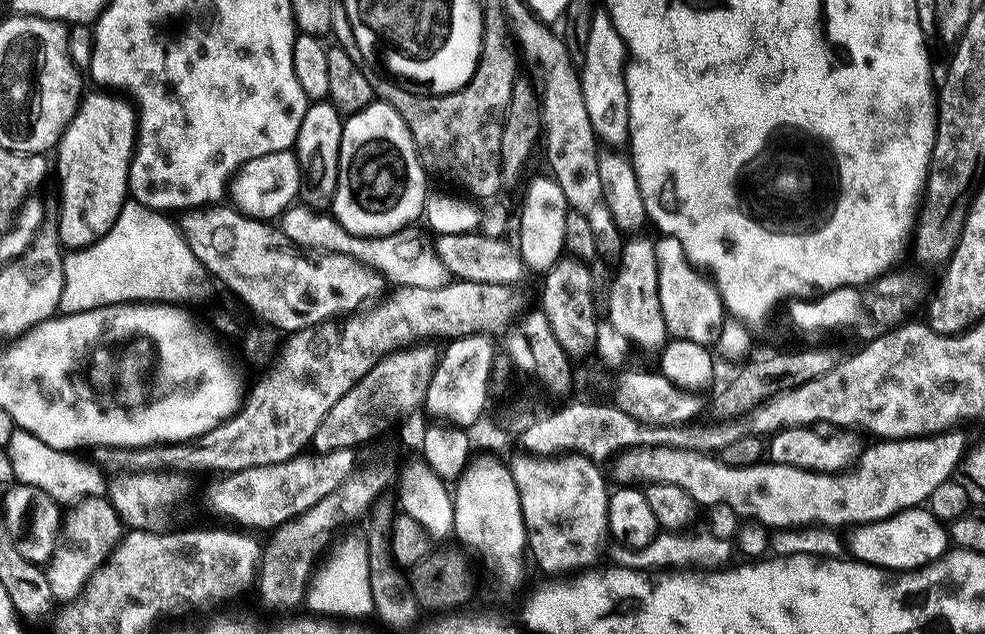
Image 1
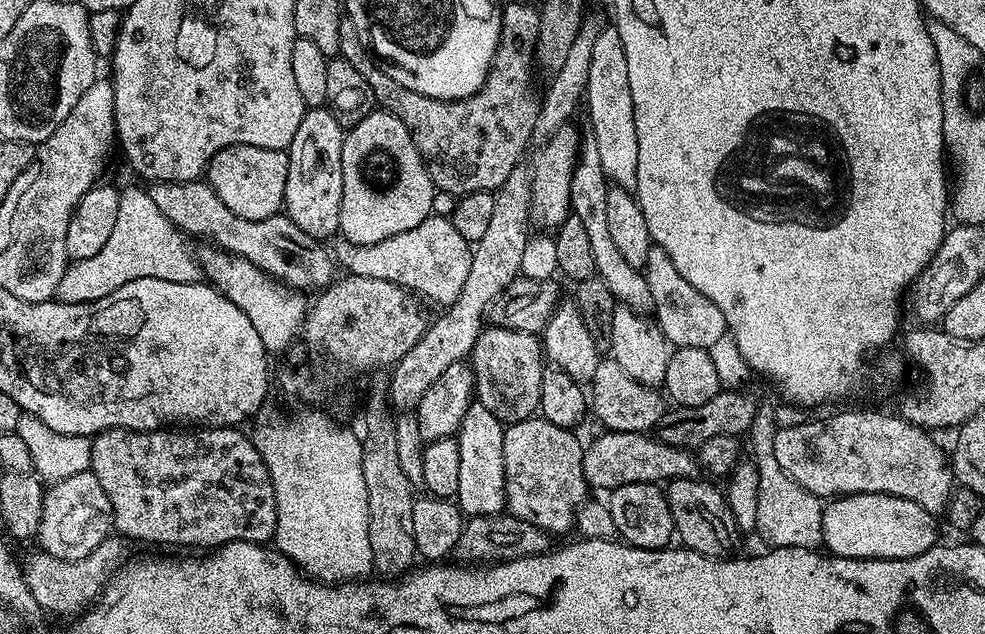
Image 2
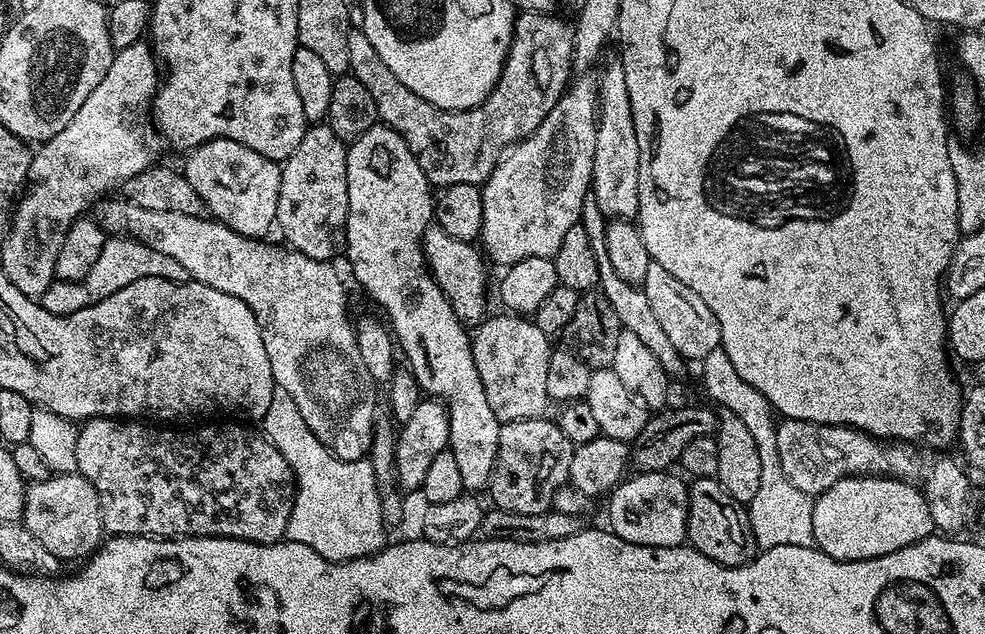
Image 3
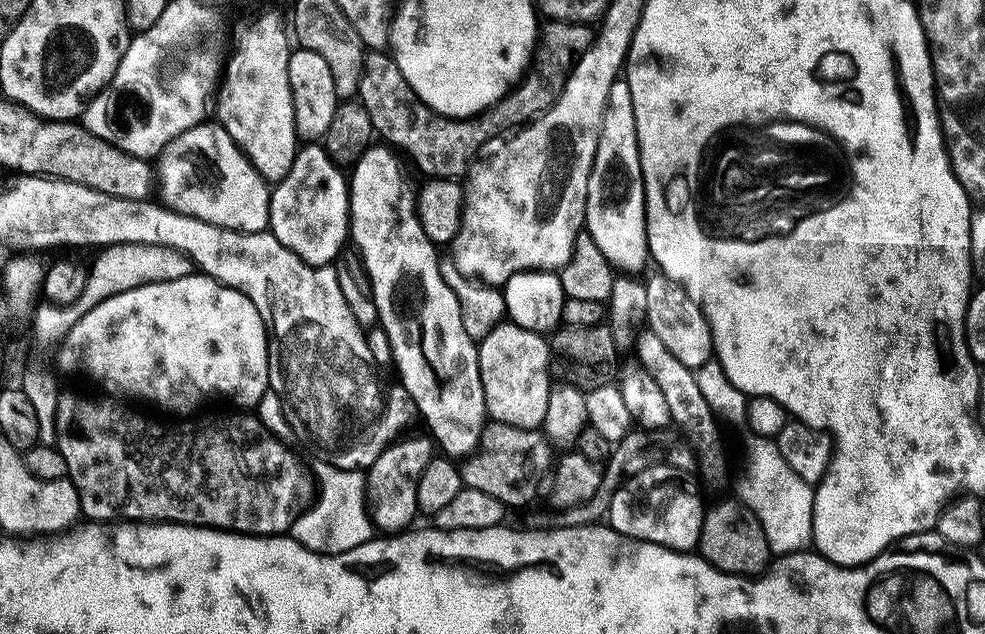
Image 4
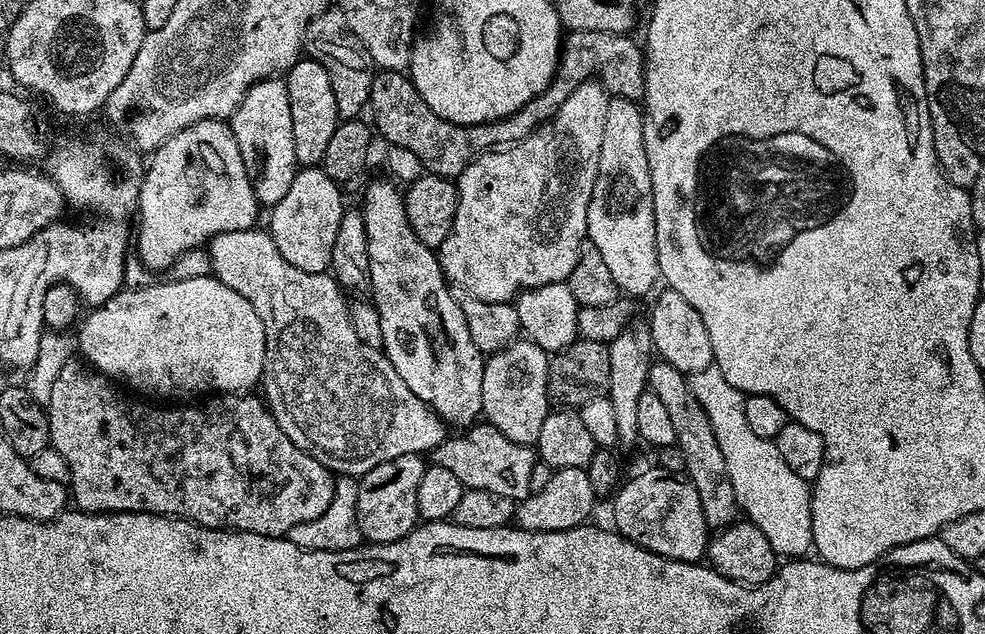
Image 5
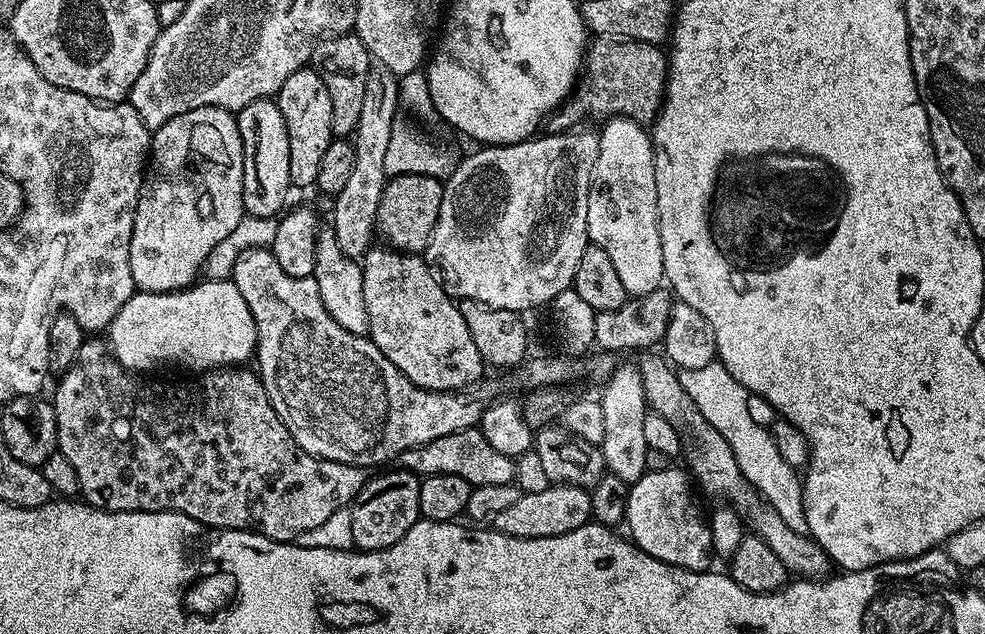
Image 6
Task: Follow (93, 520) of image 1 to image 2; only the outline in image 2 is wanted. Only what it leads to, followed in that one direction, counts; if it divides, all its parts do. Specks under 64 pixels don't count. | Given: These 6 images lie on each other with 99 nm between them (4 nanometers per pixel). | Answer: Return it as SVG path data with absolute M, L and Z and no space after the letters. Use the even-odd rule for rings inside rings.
M90 470L74 474L74 478L55 481L45 491L38 541L40 540L39 547L48 555L62 560L86 558L110 536L113 528L110 498L106 498L102 482L98 482L98 478Z

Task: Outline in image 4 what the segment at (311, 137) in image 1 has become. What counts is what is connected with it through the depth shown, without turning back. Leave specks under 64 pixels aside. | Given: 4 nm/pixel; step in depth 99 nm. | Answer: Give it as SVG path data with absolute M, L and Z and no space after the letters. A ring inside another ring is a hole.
M308 142L297 151L294 158L294 166L271 189L270 214L268 215L268 228L272 236L286 246L302 262L311 264L314 268L322 268L333 263L332 259L339 254L350 240L350 229L348 226L348 186L349 181L342 173L341 165L336 164L330 158L330 154L325 150L323 143Z

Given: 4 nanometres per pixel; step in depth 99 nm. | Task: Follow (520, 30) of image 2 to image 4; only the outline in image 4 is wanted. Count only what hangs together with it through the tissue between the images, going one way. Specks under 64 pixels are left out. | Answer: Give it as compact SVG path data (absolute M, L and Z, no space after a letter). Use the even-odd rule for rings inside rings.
M548 20L545 25L545 28L543 25L539 29L536 49L532 53L531 63L524 75L521 76L519 83L511 92L504 95L494 107L487 108L478 116L457 118L438 115L433 108L426 106L426 102L422 102L422 98L418 98L418 94L414 94L414 90L402 78L402 70L398 70L398 66L392 61L391 55L387 51L365 51L358 99L362 106L366 106L366 114L370 114L373 133L383 143L403 153L409 161L412 159L425 172L425 177L437 180L463 177L469 171L473 161L477 159L475 156L479 154L480 147L483 144L490 143L499 132L504 132L507 128L516 130L521 126L531 124L536 117L541 116L560 97L566 86L566 78L572 73L572 67L576 64L577 58L592 45L594 32L587 24L571 24L561 20Z

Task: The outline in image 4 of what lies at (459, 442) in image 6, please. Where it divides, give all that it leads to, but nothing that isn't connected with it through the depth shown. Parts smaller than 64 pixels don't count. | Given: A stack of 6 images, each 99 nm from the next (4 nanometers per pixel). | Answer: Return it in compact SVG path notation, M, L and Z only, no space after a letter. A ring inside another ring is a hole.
M485 423L479 448L462 466L464 487L482 490L482 494L490 494L506 506L535 501L538 497L538 486L542 486L542 478L550 475L554 468L552 448L553 441L540 428Z

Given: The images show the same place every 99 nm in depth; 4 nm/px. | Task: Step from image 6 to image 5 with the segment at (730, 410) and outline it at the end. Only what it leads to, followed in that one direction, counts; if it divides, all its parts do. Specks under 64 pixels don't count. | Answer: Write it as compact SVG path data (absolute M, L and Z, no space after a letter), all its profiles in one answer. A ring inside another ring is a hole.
M715 366L706 370L691 373L690 383L694 396L702 402L702 410L710 418L714 426L714 436L718 438L718 446L722 449L722 456L726 458L726 472L730 474L730 482L734 486L734 498L738 498L741 513L751 520L766 538L770 538L770 546L780 558L804 558L813 551L812 543L812 490L809 481L798 478L790 466L786 466L782 454L778 454L778 446L769 437L754 434L746 422L745 393L740 392L722 374L722 370Z

